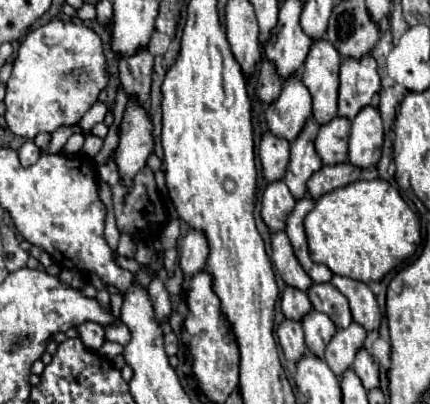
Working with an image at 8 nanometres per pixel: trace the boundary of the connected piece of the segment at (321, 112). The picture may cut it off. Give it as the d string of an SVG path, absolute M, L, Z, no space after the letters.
M314 41L306 57L302 83L312 95L312 117L318 125L326 125L336 117L338 105L338 69L342 57L332 47L332 43Z

